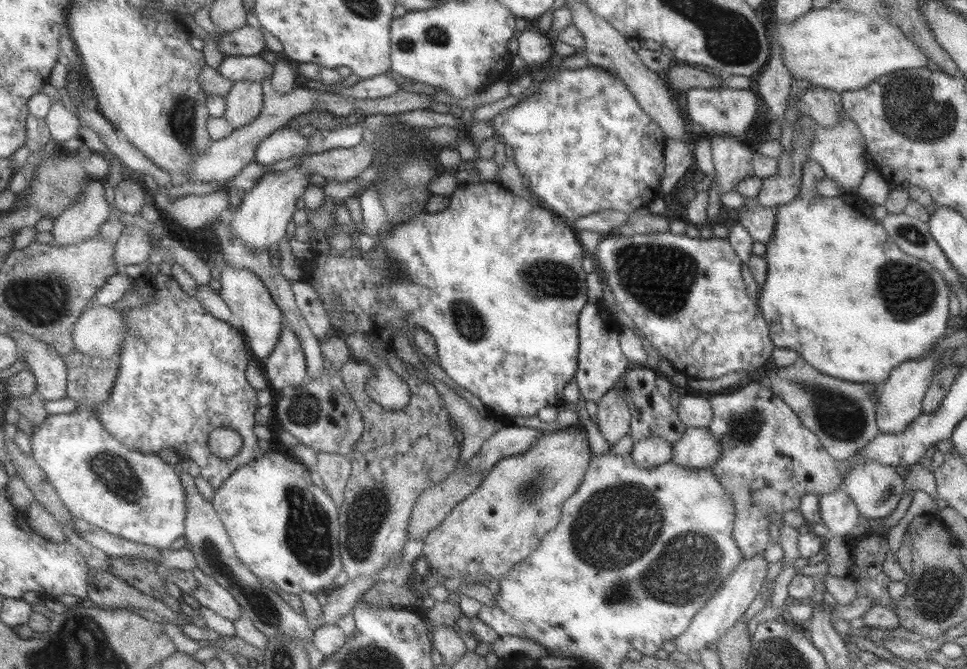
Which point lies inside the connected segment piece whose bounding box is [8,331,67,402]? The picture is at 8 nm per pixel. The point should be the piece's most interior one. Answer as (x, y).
(50, 373)

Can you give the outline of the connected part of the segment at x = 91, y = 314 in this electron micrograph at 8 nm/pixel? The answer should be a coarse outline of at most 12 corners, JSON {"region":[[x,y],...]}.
{"region":[[108,306],[86,307],[72,326],[73,349],[117,358],[126,324]]}

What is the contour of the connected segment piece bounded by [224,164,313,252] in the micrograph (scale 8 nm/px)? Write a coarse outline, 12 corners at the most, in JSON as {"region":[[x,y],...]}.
{"region":[[300,164],[263,174],[225,214],[254,252],[285,236],[297,198],[313,191]]}

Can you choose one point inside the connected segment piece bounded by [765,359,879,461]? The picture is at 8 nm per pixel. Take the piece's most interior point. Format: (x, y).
(841, 414)

